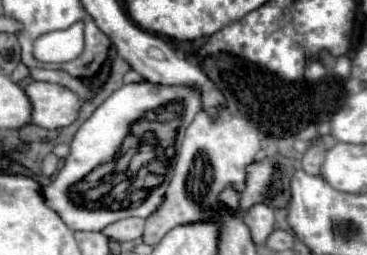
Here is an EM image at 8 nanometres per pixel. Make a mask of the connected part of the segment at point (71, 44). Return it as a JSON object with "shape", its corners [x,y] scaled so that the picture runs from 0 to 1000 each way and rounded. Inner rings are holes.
{"shape":[[[223,90],[174,122],[120,129],[93,169],[93,224],[114,247],[180,247],[223,208]]]}

